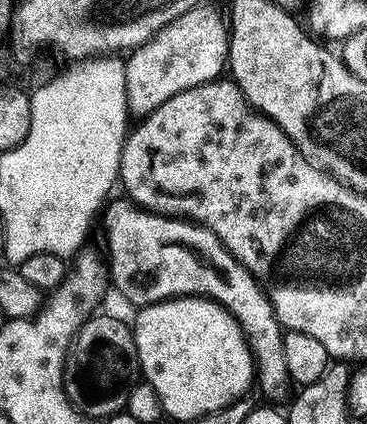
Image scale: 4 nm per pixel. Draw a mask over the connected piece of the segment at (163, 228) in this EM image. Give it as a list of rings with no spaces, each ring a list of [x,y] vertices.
[[[112,198],[101,215],[103,239],[107,242],[105,267],[109,272],[110,282],[111,279],[115,282],[116,289],[129,302],[136,303],[136,308],[139,309],[150,307],[154,303],[165,303],[171,299],[184,297],[202,297],[218,303],[239,323],[239,328],[243,331],[244,338],[247,339],[247,348],[251,351],[251,357],[255,361],[255,377],[258,386],[263,386],[267,391],[275,391],[282,383],[286,384],[288,378],[283,348],[284,328],[279,326],[279,318],[275,313],[271,298],[254,272],[231,254],[226,244],[210,227],[200,225],[188,218],[149,211],[140,207],[138,203],[132,202],[130,198],[122,198]]]

